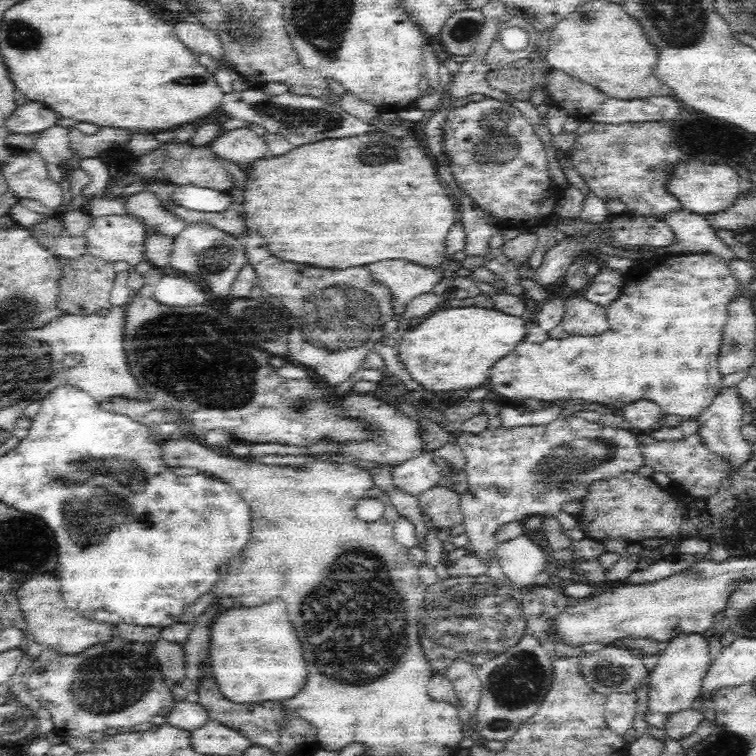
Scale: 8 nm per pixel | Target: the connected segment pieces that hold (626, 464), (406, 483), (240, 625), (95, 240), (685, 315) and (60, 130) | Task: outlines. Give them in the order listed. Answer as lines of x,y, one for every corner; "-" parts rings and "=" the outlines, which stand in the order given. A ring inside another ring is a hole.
558,418
550,424
539,426
520,426
497,430
487,428
480,434
468,434
457,431
456,442
466,458
466,477
468,490
461,494
461,513
463,525
468,535
468,552
480,557
489,567
490,559
496,556
499,543
494,534
500,526
510,522
524,522
534,514
544,514
554,518
570,541
585,539
578,524
578,518
562,511
565,502
583,501
588,494
592,495
592,484
596,481
610,480
611,478
635,472
644,465
643,452
640,451
639,437
631,430
601,426
596,422
588,422
584,418
=
435,452
420,454
402,465
392,468
391,475
397,489
417,496
443,483
442,471
435,464
=
280,598
264,606
232,608
220,614
210,628
209,656
212,676
220,692
236,704
285,702
304,688
308,676
300,640
=
107,215
92,218
90,226
85,230
86,247
88,254
93,257
101,258
106,262
126,262
131,269
145,260
144,243
148,235
145,225
138,223
134,217
125,215
=
688,253
680,255
656,255
653,259
646,262
638,262
633,268
628,269
623,274
624,286
620,296
611,304
604,307
606,317
608,317
608,331
596,336
578,336
572,335
564,339
546,339
543,343
534,343
528,339
522,339
510,354
507,354
502,360
498,360
490,372
490,384
487,387
512,402
527,402
532,400
586,400
586,404
632,404
640,400
650,400
654,402
661,412
668,419
678,419
679,421
697,420
700,414
712,404
723,390
723,376
719,371
719,354
723,339
723,330
726,322
726,310
730,300
738,296
745,285
736,279
736,275
730,271
730,265
725,258
712,253
=
56,124
39,132
39,136
33,143
32,148
45,160
65,168
66,161
74,156
69,145
67,127

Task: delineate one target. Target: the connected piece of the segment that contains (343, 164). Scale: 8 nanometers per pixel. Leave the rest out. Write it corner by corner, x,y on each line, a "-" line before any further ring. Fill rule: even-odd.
378,130
360,136
319,140
289,150
284,156
253,162
247,173
244,206
240,208
246,214
247,228
258,230
268,250
286,262
342,270
344,266
367,266
400,258
418,264
423,271
436,267
457,271
461,267
460,262
446,256
444,242
450,226
456,224
458,212
440,186
432,160
413,136
396,138

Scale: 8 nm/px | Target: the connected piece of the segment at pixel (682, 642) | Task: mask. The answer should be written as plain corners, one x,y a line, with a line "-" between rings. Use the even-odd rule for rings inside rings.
704,633
678,634
661,646
657,665
647,682
649,710
668,715
690,709
692,702
700,696
702,683
713,661
710,659
706,637

